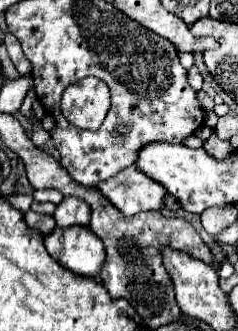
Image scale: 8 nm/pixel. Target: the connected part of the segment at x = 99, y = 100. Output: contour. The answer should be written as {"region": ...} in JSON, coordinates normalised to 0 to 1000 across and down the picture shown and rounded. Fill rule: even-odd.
{"region":[[[408,233],[340,239],[273,269],[248,323],[298,378],[416,390],[458,329],[458,269]]]}

